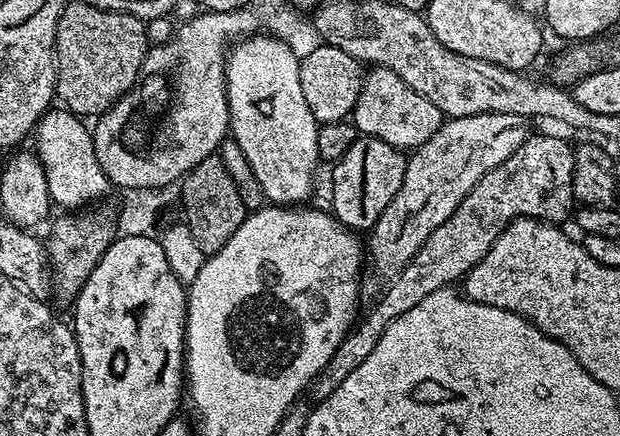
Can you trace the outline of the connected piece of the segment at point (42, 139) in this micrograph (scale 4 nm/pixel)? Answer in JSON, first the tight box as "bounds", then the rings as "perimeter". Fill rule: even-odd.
{"bounds":[34,107,110,211],"perimeter":[[[63,107],[49,108],[41,117],[34,130],[36,137],[35,152],[46,171],[46,183],[52,196],[53,206],[64,211],[76,211],[81,207],[91,206],[107,189],[110,189],[108,176],[98,163],[98,155],[94,155],[94,139],[92,129],[74,113]]]}

